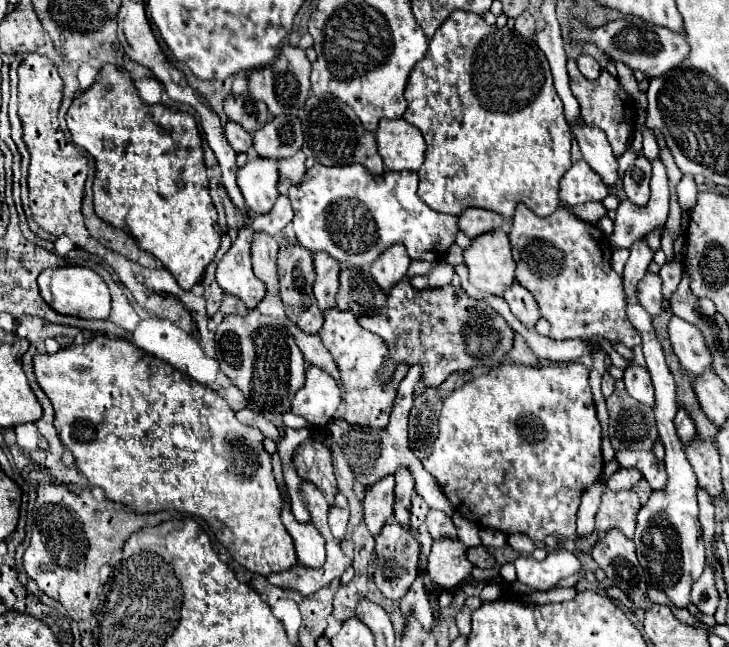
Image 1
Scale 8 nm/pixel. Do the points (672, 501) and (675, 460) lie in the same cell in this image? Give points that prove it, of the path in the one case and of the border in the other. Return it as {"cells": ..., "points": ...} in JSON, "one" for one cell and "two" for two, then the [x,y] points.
{"cells":"one","points":[[677,481]]}

